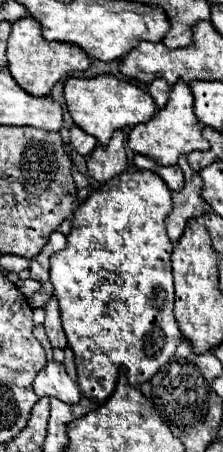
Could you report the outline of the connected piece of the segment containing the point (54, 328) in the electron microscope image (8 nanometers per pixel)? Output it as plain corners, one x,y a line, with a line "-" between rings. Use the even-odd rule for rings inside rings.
52,296
52,298
44,304
44,310
46,310
44,330
46,330
46,334
48,334
50,344
52,344
52,346
58,346
58,348
66,348
68,342
66,342
66,334
64,334
62,324
60,324
60,308
58,308
56,296

